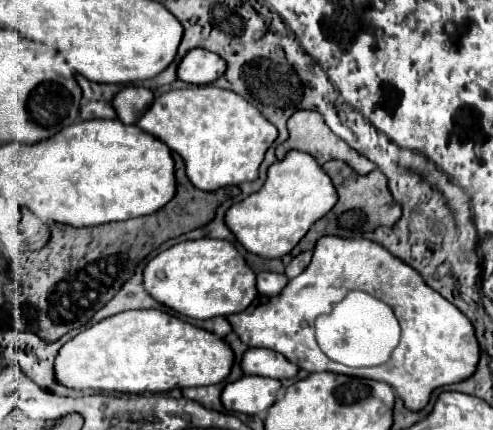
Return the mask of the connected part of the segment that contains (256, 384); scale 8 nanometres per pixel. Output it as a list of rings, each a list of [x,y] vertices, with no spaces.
[[[243,376],[223,388],[221,404],[227,412],[259,414],[275,402],[279,388],[279,380],[263,376]]]

